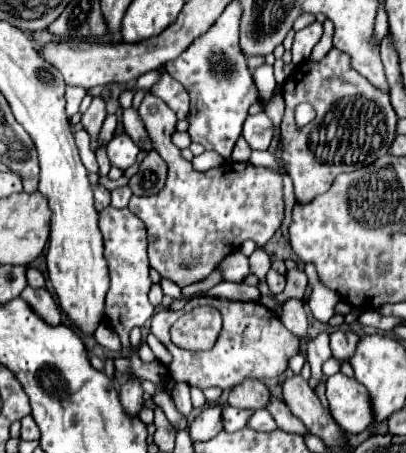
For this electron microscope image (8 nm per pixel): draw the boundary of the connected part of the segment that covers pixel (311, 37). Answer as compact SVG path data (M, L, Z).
M315 21L315 23L311 23L311 25L307 25L295 33L295 41L291 47L293 65L299 65L299 63L309 59L313 47L319 43L321 35L323 35L323 25L319 21Z

